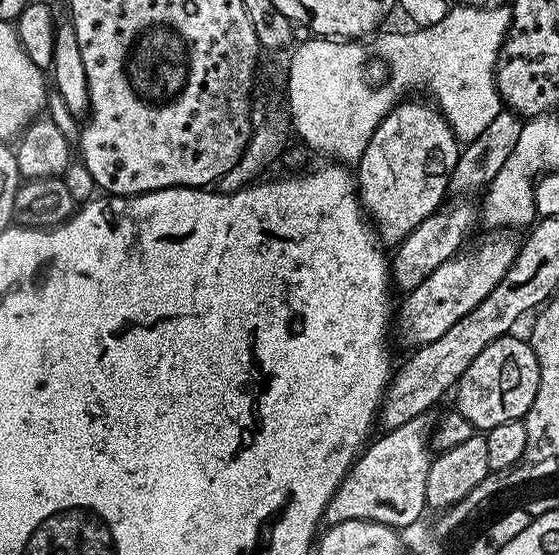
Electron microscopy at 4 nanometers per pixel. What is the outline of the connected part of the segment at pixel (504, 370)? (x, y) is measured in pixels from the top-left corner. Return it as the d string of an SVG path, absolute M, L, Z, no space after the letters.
M508 334L497 338L497 342L489 342L489 346L473 358L469 370L465 370L454 389L454 407L471 423L472 429L486 430L501 426L501 422L523 420L540 386L539 363L530 343Z

